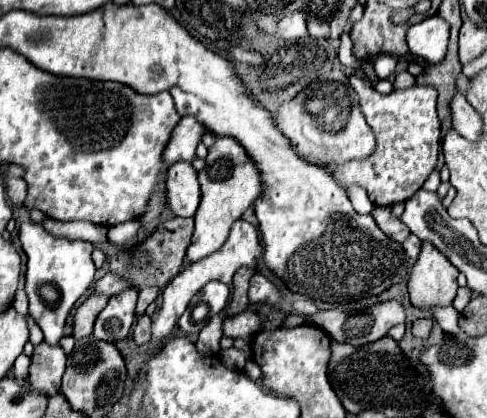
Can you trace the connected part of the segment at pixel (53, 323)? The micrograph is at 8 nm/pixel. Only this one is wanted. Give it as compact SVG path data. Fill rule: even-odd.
M26 222L20 224L19 240L28 256L26 270L26 294L30 300L30 316L36 320L44 332L44 342L58 346L64 338L66 318L76 304L76 300L90 288L94 282L94 262L92 262L92 244L82 240L54 238L42 230L40 224Z

